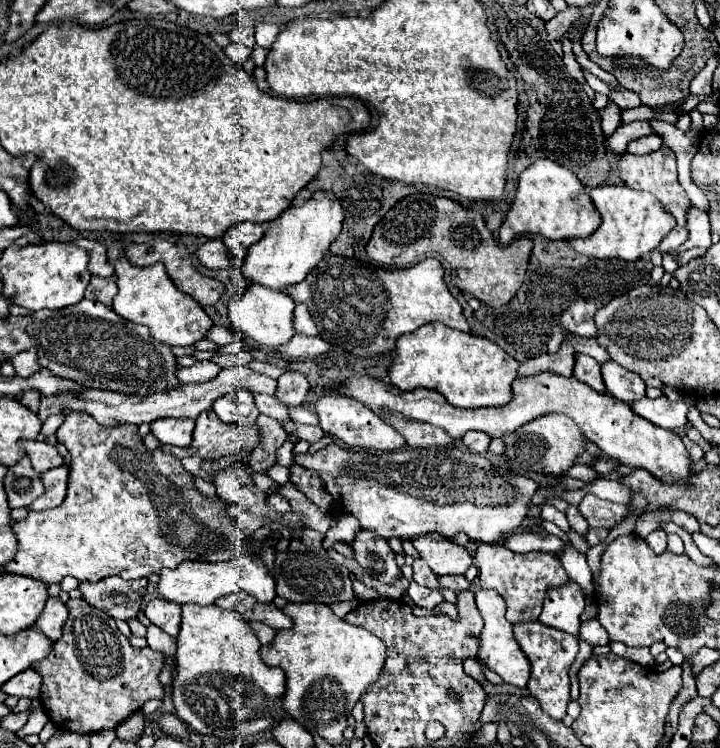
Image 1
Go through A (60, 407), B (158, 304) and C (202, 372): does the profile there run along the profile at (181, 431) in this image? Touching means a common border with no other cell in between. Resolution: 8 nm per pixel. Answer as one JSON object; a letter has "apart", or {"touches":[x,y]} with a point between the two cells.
{"A":{"touches":[173,417]},"B":"apart","C":"apart"}

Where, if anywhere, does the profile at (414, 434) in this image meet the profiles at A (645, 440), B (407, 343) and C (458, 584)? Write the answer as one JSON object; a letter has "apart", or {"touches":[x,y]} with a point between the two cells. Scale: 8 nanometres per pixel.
{"A":{"touches":[427,423]},"B":"apart","C":"apart"}

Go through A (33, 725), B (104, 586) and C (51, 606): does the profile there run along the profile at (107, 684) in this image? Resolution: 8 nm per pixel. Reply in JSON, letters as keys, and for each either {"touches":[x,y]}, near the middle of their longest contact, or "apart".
{"A":{"touches":[46,712]},"B":{"touches":[99,608]},"C":{"touches":[64,623]}}

